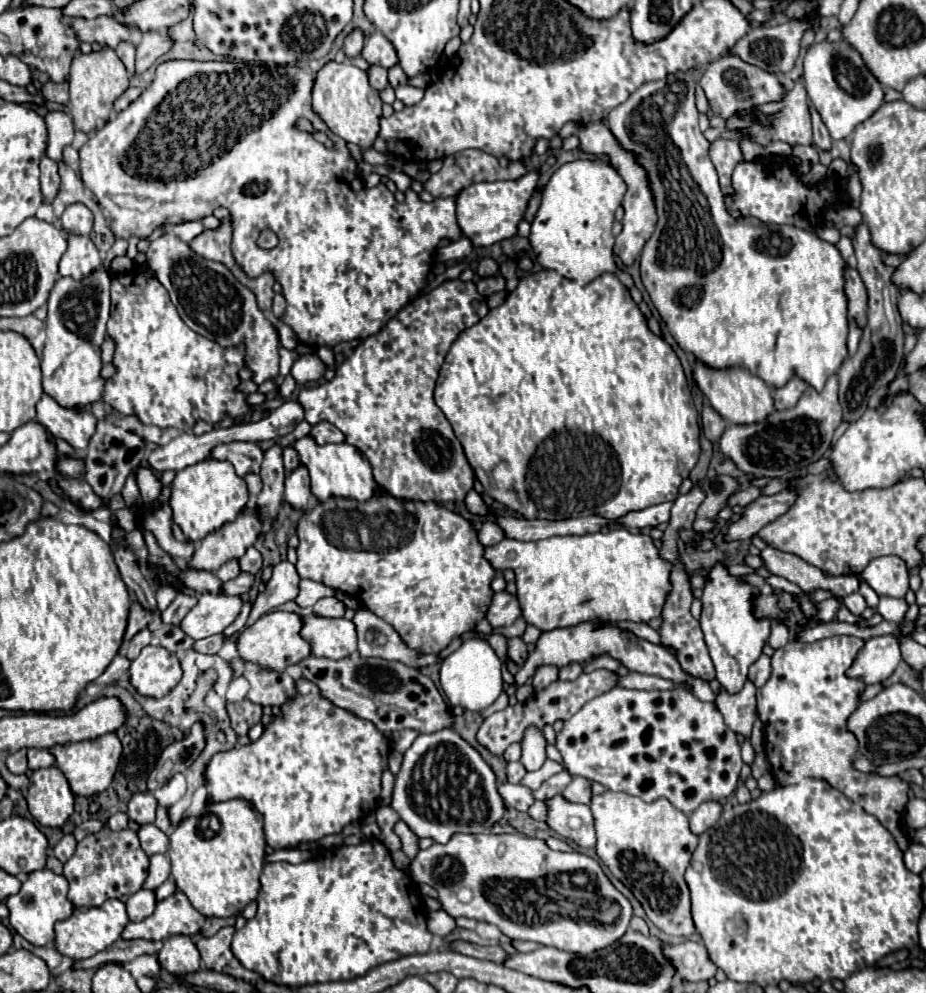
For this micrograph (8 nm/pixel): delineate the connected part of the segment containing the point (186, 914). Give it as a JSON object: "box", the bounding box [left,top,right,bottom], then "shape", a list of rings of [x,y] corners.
{"box":[122,892,204,940],"shape":[[[174,892],[172,896],[156,904],[152,916],[144,918],[142,922],[128,922],[122,932],[122,938],[164,940],[174,934],[194,936],[200,932],[202,920],[204,916],[188,902],[188,898],[182,892]]]}

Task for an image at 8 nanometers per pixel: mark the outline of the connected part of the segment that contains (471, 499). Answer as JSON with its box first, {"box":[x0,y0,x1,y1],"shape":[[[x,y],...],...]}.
{"box":[464,490,488,516],"shape":[[[470,490],[470,492],[466,494],[464,502],[466,508],[468,508],[468,512],[472,512],[472,514],[476,514],[476,516],[486,516],[486,514],[488,514],[488,506],[484,504],[482,496],[480,496],[476,490]]]}

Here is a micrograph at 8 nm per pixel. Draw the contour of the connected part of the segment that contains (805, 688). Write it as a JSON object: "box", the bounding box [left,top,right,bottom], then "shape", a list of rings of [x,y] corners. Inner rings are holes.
{"box":[758,636,910,852],"shape":[[[832,636],[812,644],[788,642],[772,656],[772,676],[758,688],[758,716],[766,734],[766,756],[772,774],[780,786],[798,784],[802,778],[826,780],[832,788],[840,790],[846,798],[860,804],[868,814],[896,838],[898,848],[904,852],[910,846],[904,834],[904,806],[908,802],[908,786],[898,776],[882,778],[864,774],[852,768],[852,758],[858,754],[854,734],[846,730],[846,718],[858,706],[858,696],[864,684],[846,678],[854,654],[864,646],[864,640],[854,636]]]}

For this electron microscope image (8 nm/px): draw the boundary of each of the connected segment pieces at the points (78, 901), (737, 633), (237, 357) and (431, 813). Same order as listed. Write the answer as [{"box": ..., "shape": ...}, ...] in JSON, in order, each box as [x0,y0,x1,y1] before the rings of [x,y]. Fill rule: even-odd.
[{"box":[64,826,148,906],"shape":[[[104,826],[96,834],[88,834],[74,856],[64,864],[64,878],[70,882],[68,898],[74,906],[102,906],[106,898],[120,898],[130,896],[142,888],[148,876],[148,854],[140,848],[138,834],[130,828],[114,832]]]},{"box":[702,564,770,694],"shape":[[[716,564],[708,572],[708,584],[702,594],[702,632],[706,636],[706,646],[710,650],[710,658],[716,666],[716,678],[728,694],[738,694],[746,682],[746,674],[750,664],[758,660],[762,654],[762,646],[770,636],[770,622],[758,622],[750,614],[750,594],[754,588],[740,578],[728,574],[724,564]]]},{"box":[106,264,250,432],"shape":[[[138,264],[130,272],[116,274],[112,278],[112,312],[108,320],[108,336],[114,340],[112,364],[116,374],[106,380],[106,404],[126,406],[126,416],[134,414],[142,424],[190,432],[198,420],[206,420],[210,424],[218,424],[226,416],[240,420],[250,410],[246,394],[238,390],[238,372],[246,366],[244,344],[222,348],[190,330],[178,316],[166,288],[158,282],[156,274],[148,266]]]},{"box":[392,728,506,844],"shape":[[[454,728],[438,730],[432,734],[420,734],[414,744],[404,752],[402,770],[396,776],[392,804],[398,816],[418,838],[432,838],[434,842],[446,844],[456,832],[488,834],[506,812],[506,804],[498,794],[498,778],[476,748],[472,748]]]}]

